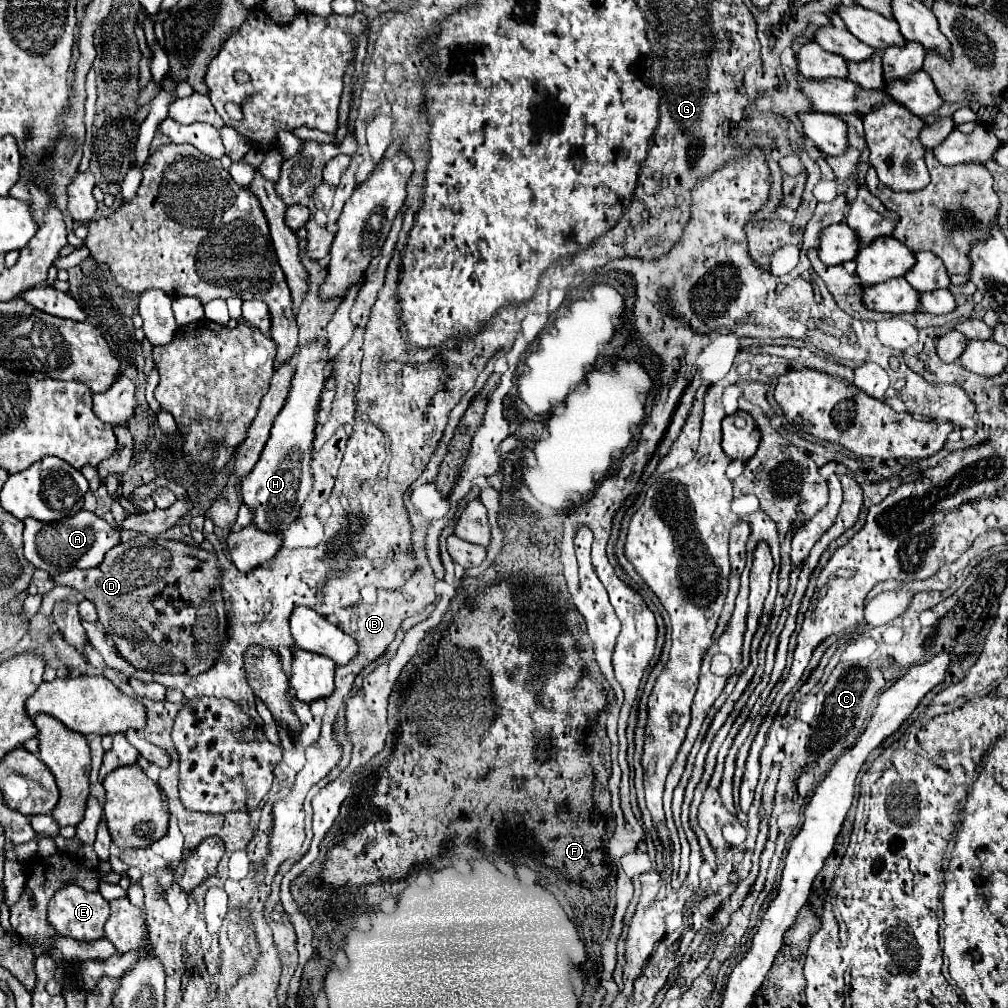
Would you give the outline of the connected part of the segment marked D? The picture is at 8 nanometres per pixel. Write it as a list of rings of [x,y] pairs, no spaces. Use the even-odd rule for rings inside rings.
[[[146,536],[130,538],[128,542],[116,544],[106,552],[106,558],[100,566],[90,570],[72,568],[54,576],[54,584],[72,586],[94,602],[98,610],[98,620],[104,626],[106,634],[114,640],[118,652],[136,668],[150,672],[172,672],[172,674],[202,674],[214,666],[220,656],[224,634],[226,634],[226,606],[220,588],[220,572],[216,566],[214,554],[202,548],[188,548],[184,542],[166,540],[170,548],[162,548],[162,538],[158,538],[158,550],[146,550],[146,544],[152,540]],[[198,614],[204,614],[204,628],[196,628]]]

